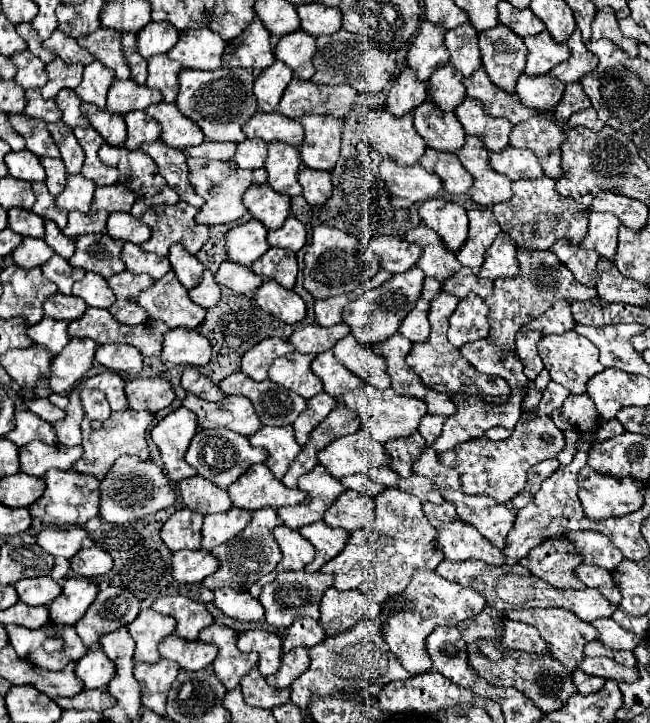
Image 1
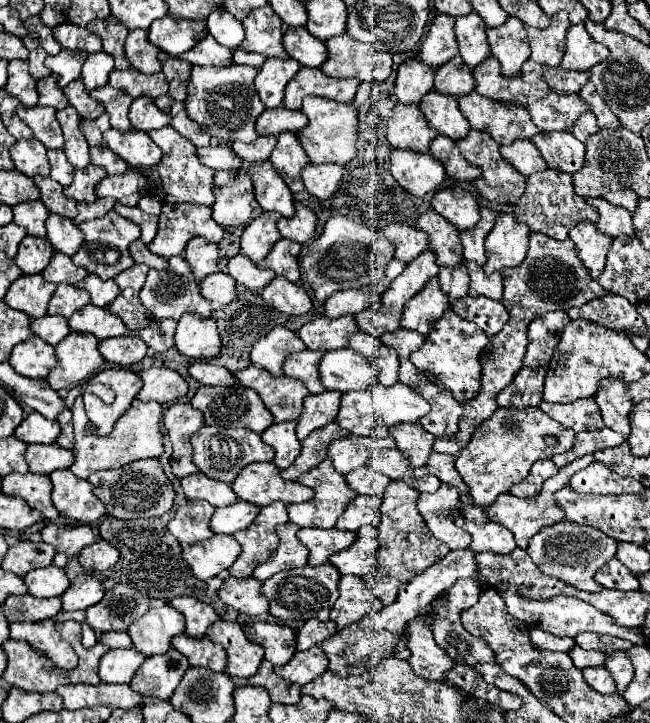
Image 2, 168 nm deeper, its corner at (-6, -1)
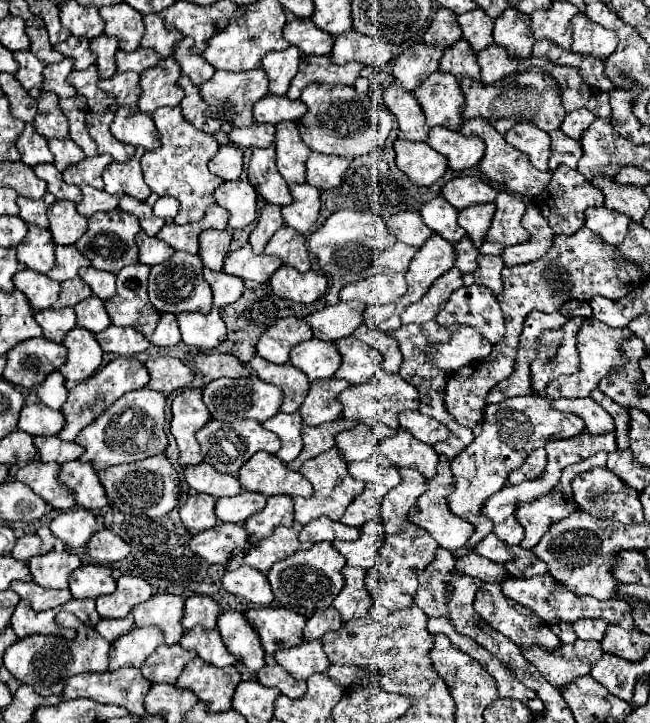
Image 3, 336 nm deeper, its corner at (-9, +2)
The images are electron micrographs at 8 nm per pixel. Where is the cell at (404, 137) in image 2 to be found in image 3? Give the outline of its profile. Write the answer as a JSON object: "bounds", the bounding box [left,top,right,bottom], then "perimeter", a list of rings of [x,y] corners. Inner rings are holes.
{"bounds":[383,83,429,141],"perimeter":[[[397,83],[389,85],[383,93],[387,109],[397,117],[401,133],[411,141],[427,141],[429,127],[425,123],[423,111],[419,109],[419,103],[415,101],[411,91],[405,91]]]}

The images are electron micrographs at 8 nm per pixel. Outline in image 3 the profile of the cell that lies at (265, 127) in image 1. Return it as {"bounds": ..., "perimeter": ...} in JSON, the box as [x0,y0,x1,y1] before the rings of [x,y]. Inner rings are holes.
{"bounds":[253,93,307,123],"perimeter":[[[267,93],[263,99],[259,99],[253,107],[253,115],[257,123],[281,123],[281,121],[297,121],[307,113],[307,105],[303,101],[293,101],[285,95],[273,95]]]}

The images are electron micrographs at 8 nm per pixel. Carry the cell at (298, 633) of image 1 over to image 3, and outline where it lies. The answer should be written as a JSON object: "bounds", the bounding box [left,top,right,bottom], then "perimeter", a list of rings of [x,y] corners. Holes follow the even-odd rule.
{"bounds":[305,607,343,641],"perimeter":[[[327,607],[327,609],[317,609],[313,613],[313,617],[307,621],[305,625],[305,639],[307,641],[313,641],[313,639],[321,639],[325,631],[329,629],[341,629],[343,621],[339,617],[339,613],[333,609],[333,607]]]}

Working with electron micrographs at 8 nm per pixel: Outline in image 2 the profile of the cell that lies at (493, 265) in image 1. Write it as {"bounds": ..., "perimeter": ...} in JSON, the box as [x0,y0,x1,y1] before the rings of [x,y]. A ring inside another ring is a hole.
{"bounds":[484,214,530,272],"perimeter":[[[500,214],[500,220],[494,224],[488,234],[488,264],[484,272],[498,272],[502,268],[514,268],[526,258],[530,230],[526,224],[518,224],[512,214]]]}

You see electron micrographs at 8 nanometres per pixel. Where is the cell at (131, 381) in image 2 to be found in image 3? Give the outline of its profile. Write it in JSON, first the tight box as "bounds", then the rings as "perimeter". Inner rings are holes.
{"bounds":[59,357,149,441],"perimeter":[[[117,357],[111,363],[107,363],[101,371],[97,371],[93,377],[89,377],[83,383],[77,383],[75,389],[69,391],[69,397],[65,401],[65,405],[61,407],[63,415],[65,415],[65,427],[59,433],[59,439],[63,441],[73,441],[79,431],[83,427],[87,427],[91,421],[95,421],[95,417],[99,417],[113,401],[117,401],[123,393],[135,391],[139,387],[145,387],[149,381],[149,371],[143,363],[139,363],[137,359],[127,359],[127,357]],[[93,405],[93,407],[87,407]]]}

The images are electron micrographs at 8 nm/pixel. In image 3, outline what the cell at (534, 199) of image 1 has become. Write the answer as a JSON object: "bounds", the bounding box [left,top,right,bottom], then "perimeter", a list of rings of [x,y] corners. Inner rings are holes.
{"bounds":[535,165,603,235],"perimeter":[[[563,165],[553,173],[551,185],[547,185],[547,189],[535,197],[535,207],[543,213],[543,217],[547,217],[549,227],[555,235],[575,235],[585,223],[585,209],[595,205],[603,205],[601,189],[589,183],[579,171],[567,169]]]}

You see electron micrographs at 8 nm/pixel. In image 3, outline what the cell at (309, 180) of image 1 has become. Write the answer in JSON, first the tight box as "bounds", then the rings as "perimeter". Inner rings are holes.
{"bounds":[307,153,349,189],"perimeter":[[[311,153],[311,157],[307,159],[307,183],[311,183],[317,189],[339,187],[347,167],[349,161],[339,155]]]}

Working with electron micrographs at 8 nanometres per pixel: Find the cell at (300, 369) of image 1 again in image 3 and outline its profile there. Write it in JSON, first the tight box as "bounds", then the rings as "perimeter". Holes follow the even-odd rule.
{"bounds":[291,337,341,381],"perimeter":[[[313,337],[291,349],[291,363],[301,369],[309,381],[329,379],[341,365],[341,355],[335,343]]]}

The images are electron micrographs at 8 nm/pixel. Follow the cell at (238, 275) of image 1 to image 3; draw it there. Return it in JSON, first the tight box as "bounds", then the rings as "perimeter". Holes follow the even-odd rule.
{"bounds":[223,245,281,283],"perimeter":[[[243,245],[241,249],[227,255],[223,271],[241,279],[251,279],[259,283],[269,283],[271,275],[281,267],[279,257],[271,255],[255,255],[251,245]]]}

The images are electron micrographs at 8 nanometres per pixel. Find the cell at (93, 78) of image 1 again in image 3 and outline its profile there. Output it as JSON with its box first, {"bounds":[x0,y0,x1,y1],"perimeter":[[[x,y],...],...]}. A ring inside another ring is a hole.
{"bounds":[91,35,119,79],"perimeter":[[[99,35],[91,41],[91,51],[95,51],[97,55],[97,69],[99,69],[99,77],[101,79],[109,79],[115,73],[115,51],[119,49],[119,41],[115,37],[109,35]]]}

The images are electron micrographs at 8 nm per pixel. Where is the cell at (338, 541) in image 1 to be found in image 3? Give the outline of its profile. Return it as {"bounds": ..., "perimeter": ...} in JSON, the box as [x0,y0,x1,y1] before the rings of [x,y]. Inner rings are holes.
{"bounds":[299,517,361,543],"perimeter":[[[319,517],[307,525],[303,525],[299,539],[301,541],[311,541],[311,543],[319,543],[319,541],[355,541],[359,537],[361,529],[357,527],[349,527],[343,525],[341,521],[331,521],[327,517]]]}

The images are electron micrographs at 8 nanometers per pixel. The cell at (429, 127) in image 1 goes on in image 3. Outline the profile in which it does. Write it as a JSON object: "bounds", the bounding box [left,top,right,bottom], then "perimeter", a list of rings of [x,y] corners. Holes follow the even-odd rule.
{"bounds":[415,71,463,129],"perimeter":[[[435,71],[431,73],[415,91],[415,99],[419,101],[429,127],[451,127],[459,129],[463,125],[461,109],[463,109],[463,93],[459,89],[459,81],[451,73]]]}

